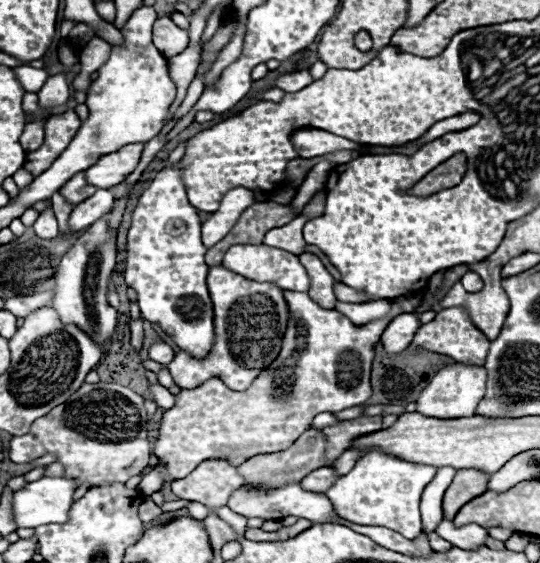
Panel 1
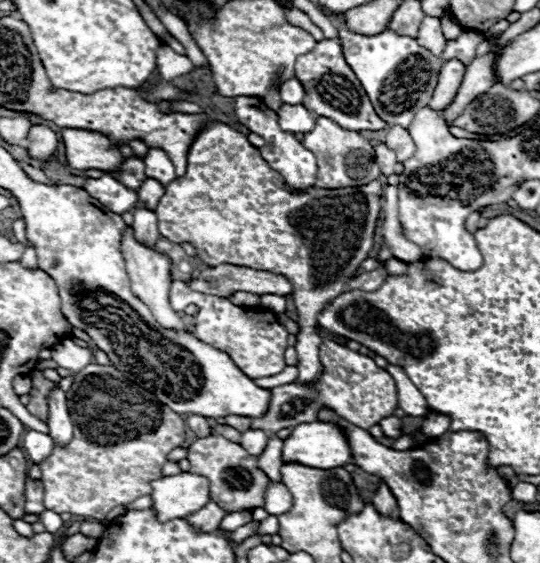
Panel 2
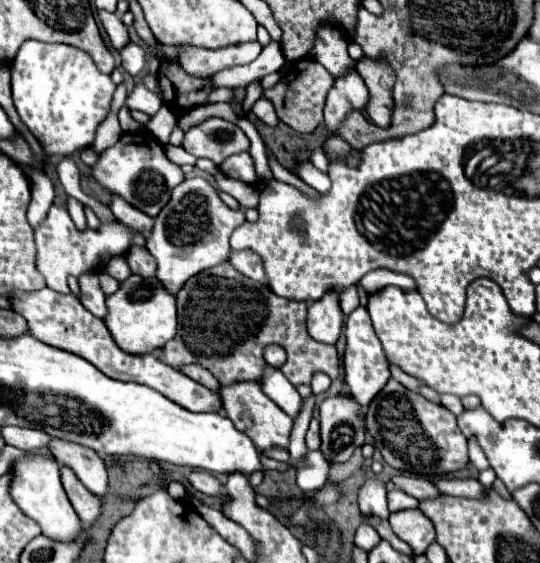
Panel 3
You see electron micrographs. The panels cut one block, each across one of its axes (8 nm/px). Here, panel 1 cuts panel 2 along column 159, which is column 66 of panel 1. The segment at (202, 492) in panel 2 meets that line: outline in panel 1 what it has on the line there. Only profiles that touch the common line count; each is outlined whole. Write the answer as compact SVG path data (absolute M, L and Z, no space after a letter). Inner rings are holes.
M40 478L12 492L12 516L16 528L36 528L44 524L62 524L72 506L74 480Z

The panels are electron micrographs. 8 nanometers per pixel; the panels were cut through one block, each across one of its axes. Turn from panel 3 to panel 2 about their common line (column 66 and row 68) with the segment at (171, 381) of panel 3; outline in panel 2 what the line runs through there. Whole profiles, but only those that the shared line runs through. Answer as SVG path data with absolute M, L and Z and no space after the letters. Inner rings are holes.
M324 38L316 44L314 50L298 56L298 60L294 64L294 74L306 90L302 104L306 108L310 108L312 112L316 112L318 116L330 116L332 120L336 120L336 124L342 124L342 128L350 128L356 132L360 132L360 130L382 130L388 126L376 114L370 98L366 96L366 92L362 88L362 84L358 82L352 68L346 64L346 58L342 52L342 42L338 38L332 38L332 40Z

